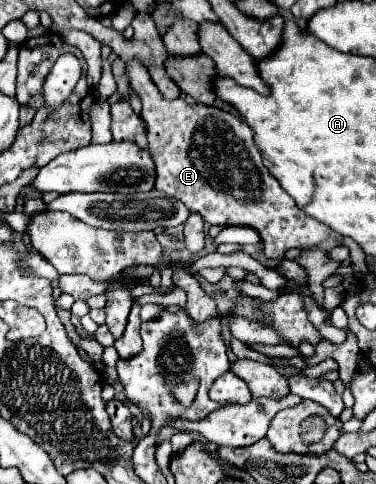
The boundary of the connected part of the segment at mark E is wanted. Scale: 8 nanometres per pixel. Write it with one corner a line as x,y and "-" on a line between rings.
129,62
127,74
131,80
131,88
143,102
141,118
147,126
149,152
153,154
153,162
157,168
157,190
181,200
189,210
201,214
207,224
255,228
265,244
267,258
281,258
289,248
313,248
329,238
331,228
301,212
293,198
281,188
277,178
273,178
263,166
259,148
253,142
253,130
245,124
245,120
215,106
205,106
199,102
187,104
183,98
165,100
157,86
151,82
145,66
141,66
139,62

